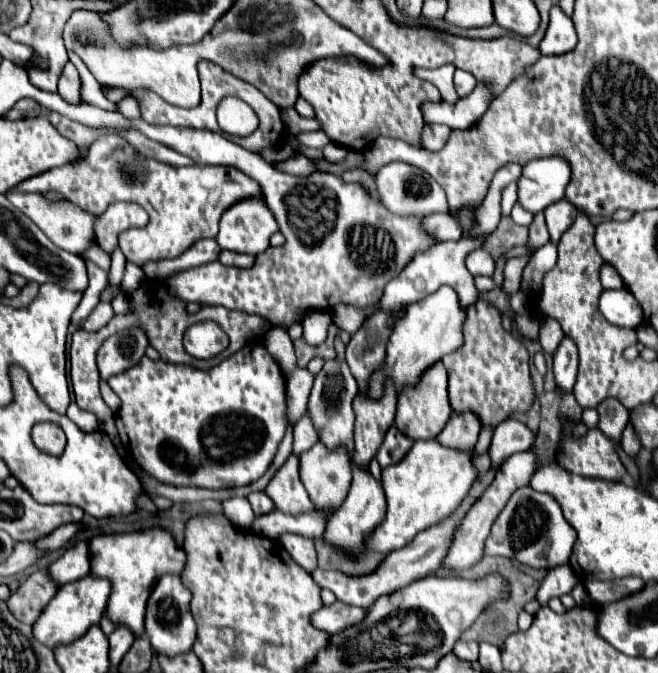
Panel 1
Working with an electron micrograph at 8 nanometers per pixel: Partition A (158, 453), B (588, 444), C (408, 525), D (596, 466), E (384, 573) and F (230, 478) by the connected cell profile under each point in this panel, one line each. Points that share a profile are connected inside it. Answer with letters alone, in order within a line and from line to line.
A F
B D
C
E

